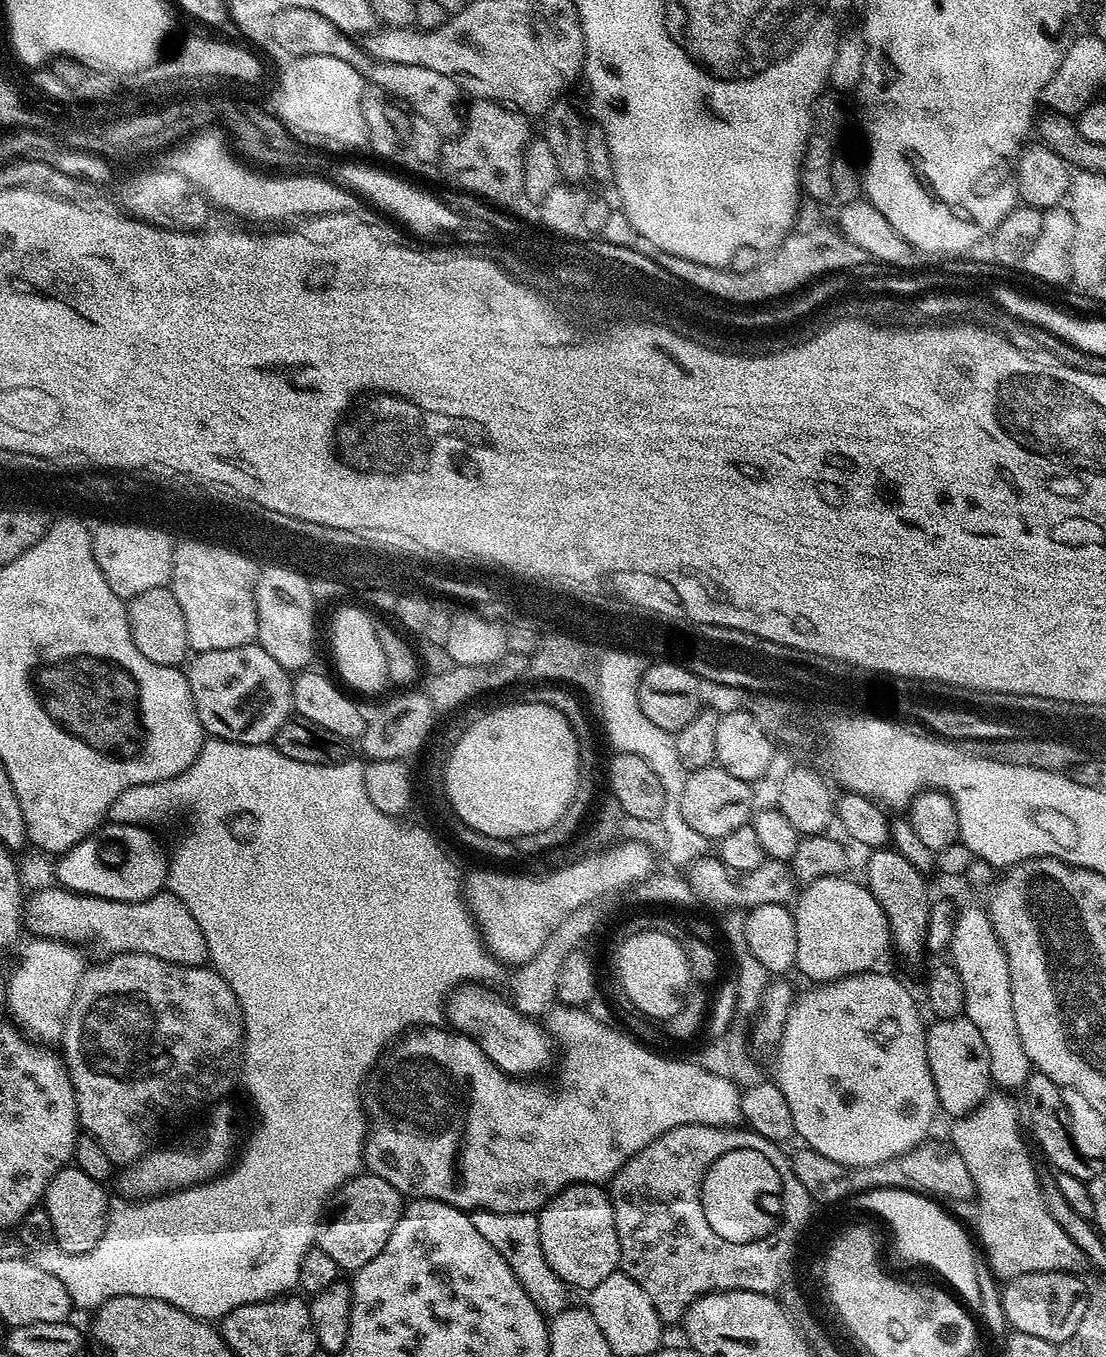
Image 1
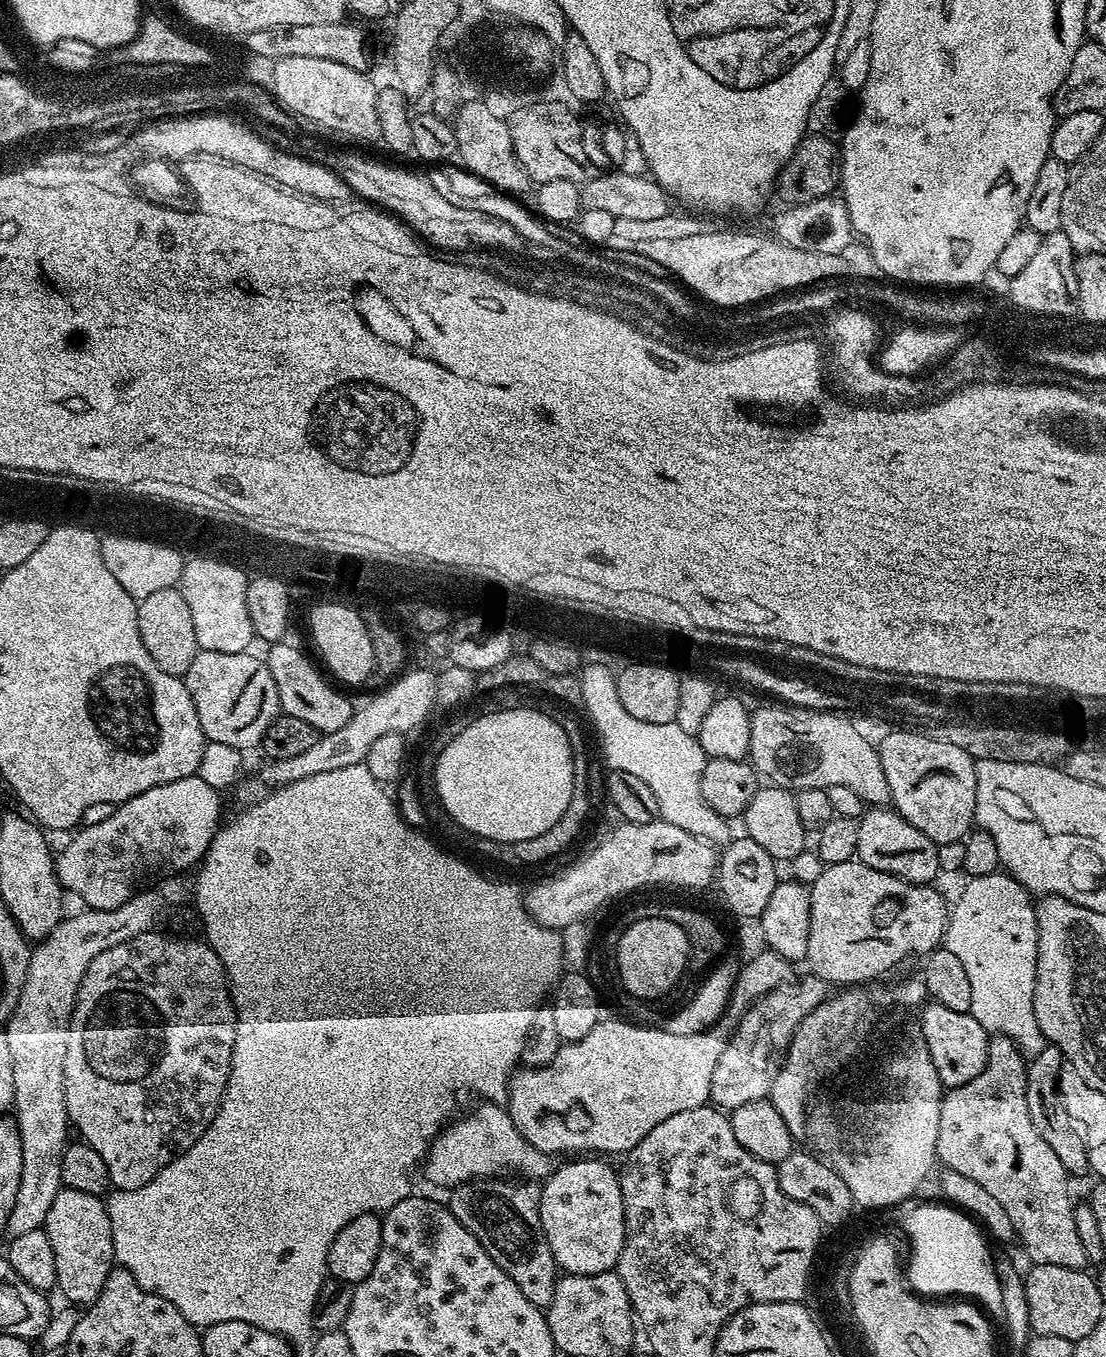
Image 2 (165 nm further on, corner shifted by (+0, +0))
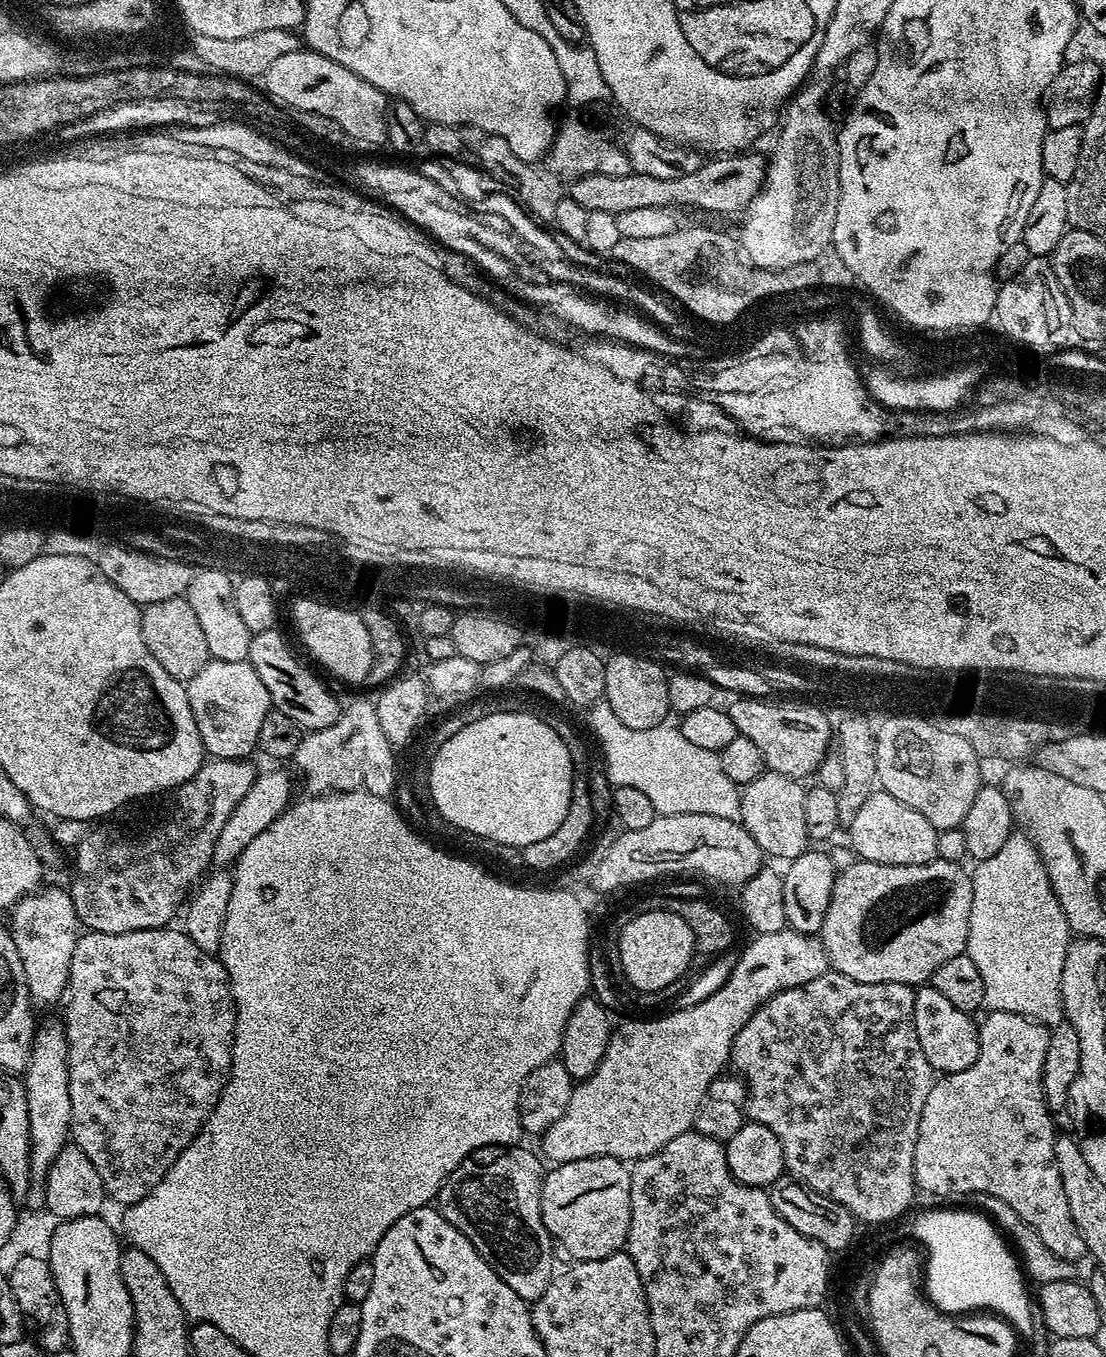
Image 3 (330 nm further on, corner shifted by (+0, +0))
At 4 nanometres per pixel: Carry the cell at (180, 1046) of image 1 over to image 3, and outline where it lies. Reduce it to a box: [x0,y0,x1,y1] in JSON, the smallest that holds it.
[62,926,236,1206]

